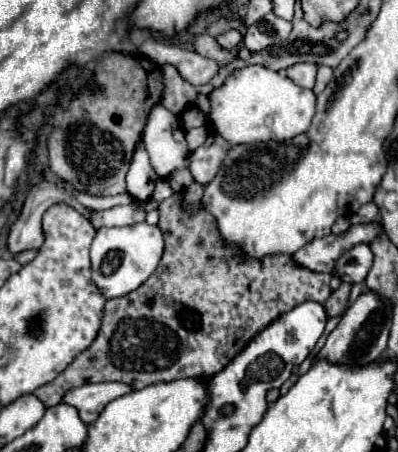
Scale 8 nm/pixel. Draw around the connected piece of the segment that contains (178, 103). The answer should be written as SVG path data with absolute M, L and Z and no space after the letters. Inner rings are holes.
M236 57L232 63L222 65L220 71L218 71L218 75L216 75L210 83L200 85L200 87L194 87L194 85L190 85L188 81L184 81L184 79L180 77L180 73L178 73L174 67L170 67L170 65L162 65L164 93L162 93L162 101L160 101L160 103L162 103L168 111L180 115L182 109L186 109L188 105L194 103L196 93L204 93L204 95L208 95L212 89L216 89L218 85L222 85L222 81L226 79L226 75L228 75L232 69L238 69L238 67L242 67L242 65L244 65L244 61Z

